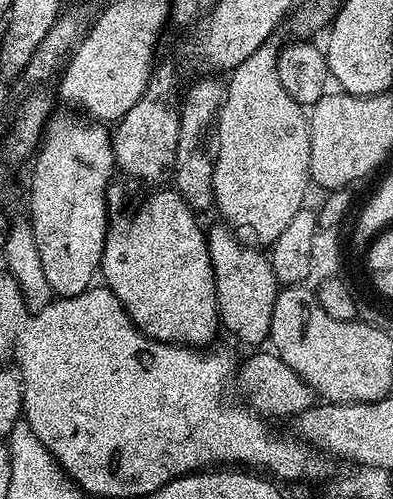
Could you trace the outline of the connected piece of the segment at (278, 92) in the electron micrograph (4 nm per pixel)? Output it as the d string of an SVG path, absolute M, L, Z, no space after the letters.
M269 41L259 47L254 53L250 53L250 57L246 57L246 61L242 61L242 65L238 65L226 79L224 87L224 98L220 105L219 114L215 117L214 137L216 133L216 151L214 149L214 165L213 165L213 197L215 199L215 210L220 210L220 215L225 224L231 225L233 228L241 229L245 227L250 234L256 239L261 239L265 245L271 245L286 225L290 224L294 215L298 213L300 208L305 206L304 194L310 188L310 129L308 128L308 118L305 108L298 102L294 101L294 97L290 97L290 93L286 93L286 88L282 86L282 81L278 77L278 65L276 64L276 56L278 47L275 42Z

